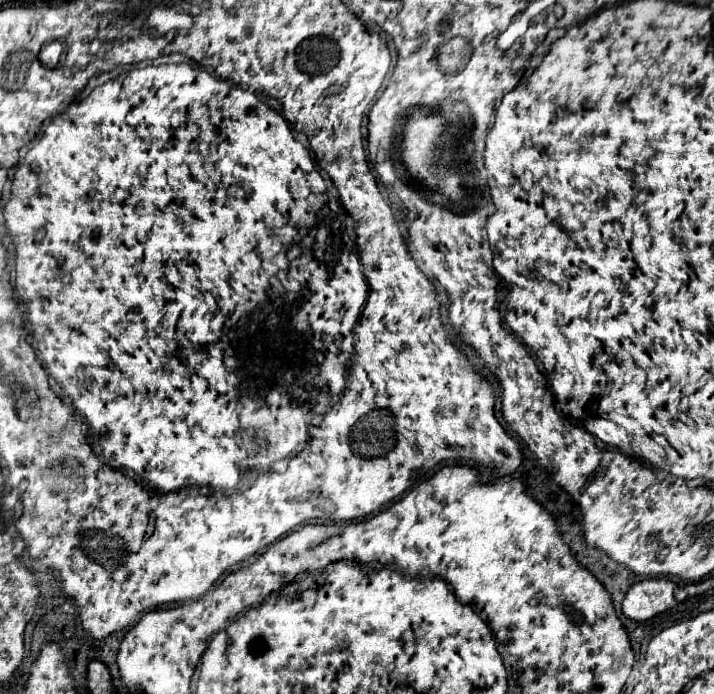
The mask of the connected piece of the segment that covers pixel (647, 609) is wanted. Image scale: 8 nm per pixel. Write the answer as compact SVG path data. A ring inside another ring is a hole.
M652 578L642 580L624 596L622 602L622 614L634 622L646 622L656 614L662 614L670 608L674 608L678 602L674 598L676 584L664 578Z

